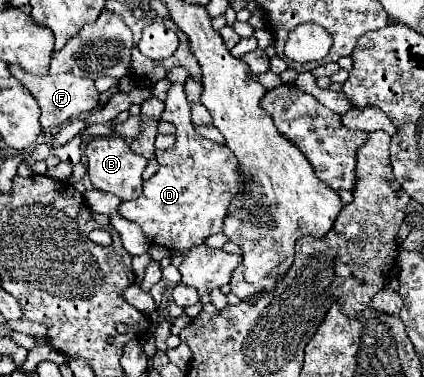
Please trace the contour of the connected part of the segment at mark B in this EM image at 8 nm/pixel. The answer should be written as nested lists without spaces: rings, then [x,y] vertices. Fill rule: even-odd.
[[[119,135],[95,137],[87,145],[85,153],[87,153],[87,173],[89,173],[89,179],[95,189],[105,191],[105,193],[113,193],[123,201],[137,199],[141,195],[141,185],[143,185],[141,175],[147,167],[147,159],[143,155],[133,153],[129,149],[129,143],[123,137],[119,137]]]

